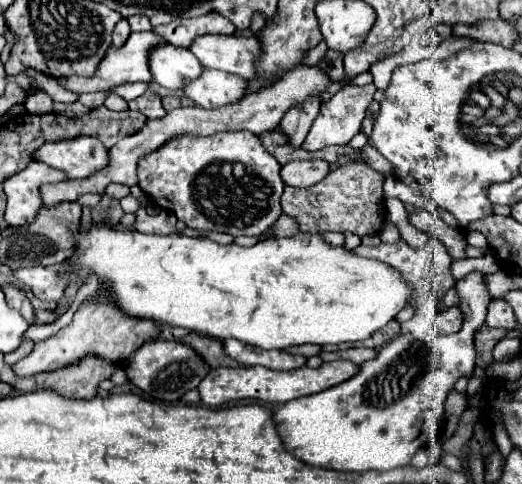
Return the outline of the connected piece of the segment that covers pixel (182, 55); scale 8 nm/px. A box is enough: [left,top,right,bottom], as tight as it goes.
[150,44,202,92]

